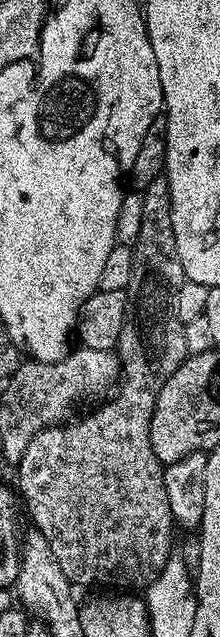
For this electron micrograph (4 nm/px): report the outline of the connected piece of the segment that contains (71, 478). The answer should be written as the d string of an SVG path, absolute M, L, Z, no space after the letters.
M160 177L153 180L142 192L142 197L145 213L141 213L141 233L135 239L131 252L131 276L129 277L129 285L125 288L129 306L127 308L127 319L123 322L117 348L121 364L121 378L117 383L119 396L112 403L103 403L96 411L89 412L80 423L67 421L62 425L46 427L44 431L37 433L37 437L33 437L33 441L29 441L29 449L25 449L21 461L17 464L17 471L19 471L19 487L17 486L17 491L21 496L22 502L23 499L27 502L27 511L31 514L32 521L35 522L32 523L34 530L40 531L46 541L49 542L49 547L53 550L53 557L56 558L57 565L61 568L61 573L64 573L66 579L77 587L79 585L111 585L113 587L110 588L113 589L146 587L157 579L161 569L165 567L173 555L173 551L171 551L173 545L171 530L176 530L177 524L170 513L169 500L166 497L165 481L163 480L164 464L160 463L153 453L153 445L149 441L149 425L153 417L155 402L165 385L165 381L169 381L169 377L173 377L175 370L182 365L183 360L189 354L187 335L183 332L185 330L184 324L179 316L175 314L175 294L179 292L179 287L185 282L185 276L181 269L181 257L177 257L177 237L173 237L171 193L166 178Z

